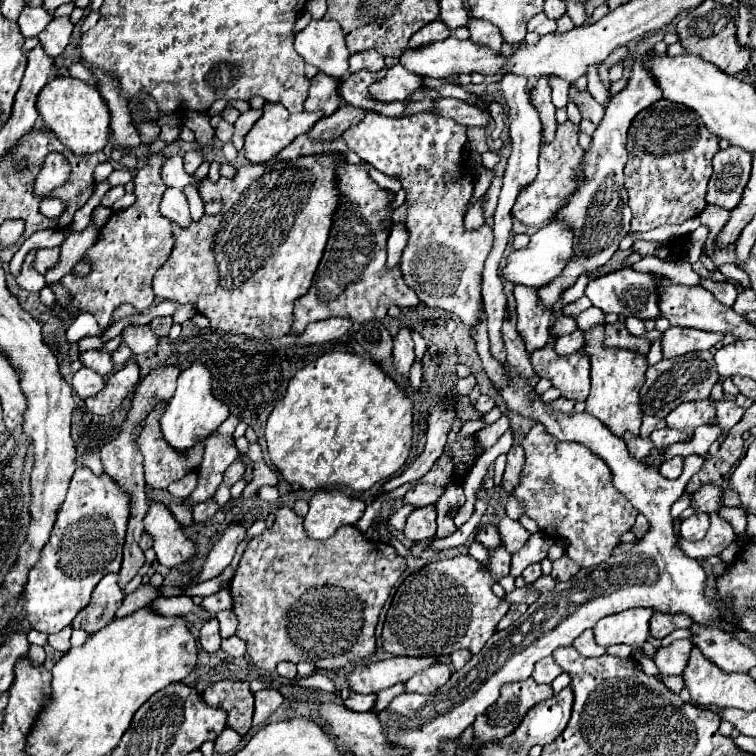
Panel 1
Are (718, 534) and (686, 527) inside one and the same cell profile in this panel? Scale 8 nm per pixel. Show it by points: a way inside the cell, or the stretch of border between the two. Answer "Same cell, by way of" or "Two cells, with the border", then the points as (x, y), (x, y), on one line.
Two cells, with the border (684, 540), (703, 540), (704, 536), (706, 536), (708, 530), (710, 529), (711, 522), (709, 515)

